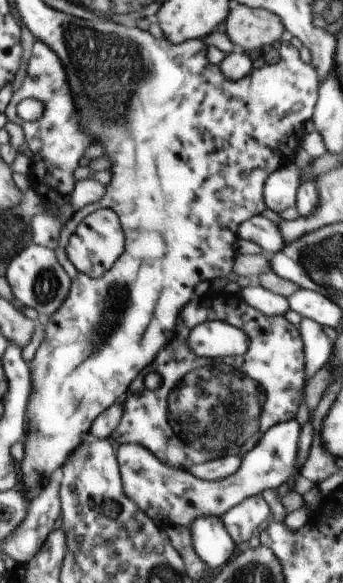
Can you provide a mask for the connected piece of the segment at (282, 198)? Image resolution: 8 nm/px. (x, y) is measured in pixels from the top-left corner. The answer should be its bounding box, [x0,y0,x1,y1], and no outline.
[264,164,302,214]

